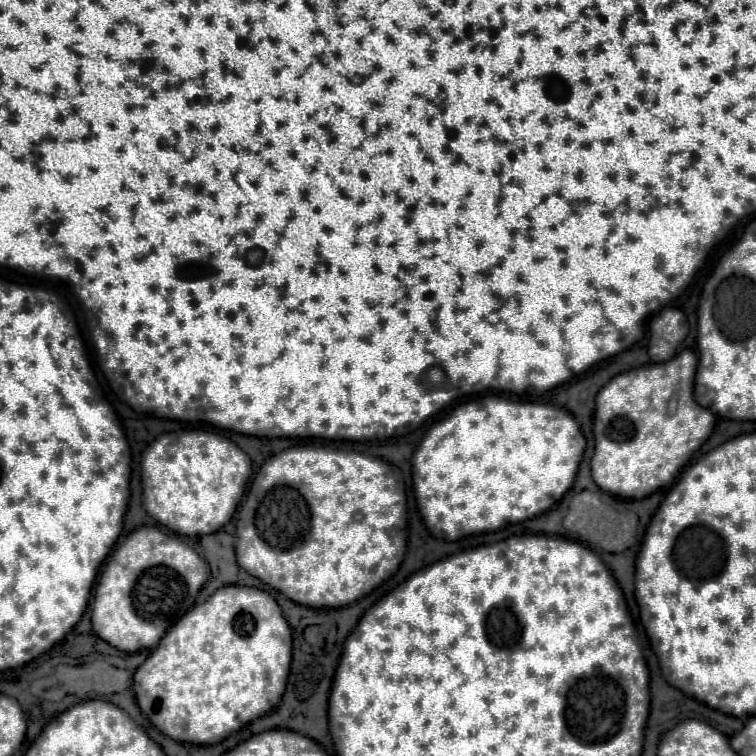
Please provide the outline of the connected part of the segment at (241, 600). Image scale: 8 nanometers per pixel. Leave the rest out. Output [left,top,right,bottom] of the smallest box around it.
[134,586,292,744]

